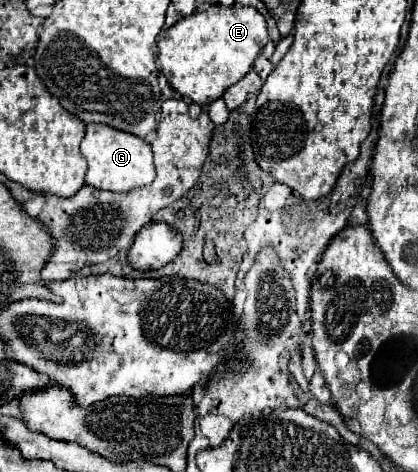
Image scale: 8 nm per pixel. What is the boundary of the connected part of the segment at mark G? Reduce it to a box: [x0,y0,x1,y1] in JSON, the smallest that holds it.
[80,124,156,192]

